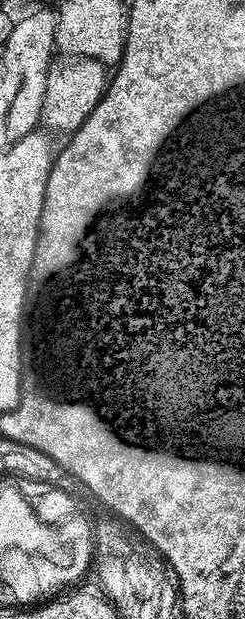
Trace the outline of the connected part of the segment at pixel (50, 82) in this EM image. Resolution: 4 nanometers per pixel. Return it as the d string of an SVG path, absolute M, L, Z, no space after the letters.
M72 54L56 57L48 68L44 104L40 112L42 125L47 125L48 131L56 130L62 136L74 134L81 128L81 124L85 124L89 112L97 108L97 104L107 93L108 81L109 70L102 62Z

